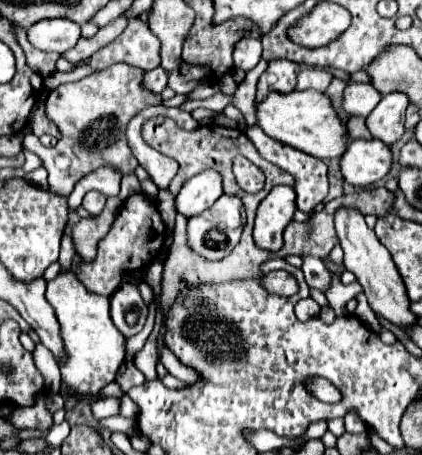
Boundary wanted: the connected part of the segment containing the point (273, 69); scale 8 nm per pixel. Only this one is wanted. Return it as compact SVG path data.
M276 59L268 63L268 69L258 79L258 91L256 91L254 105L258 105L264 99L264 95L268 95L270 91L276 91L276 93L294 91L296 73L298 73L298 65L288 59Z

